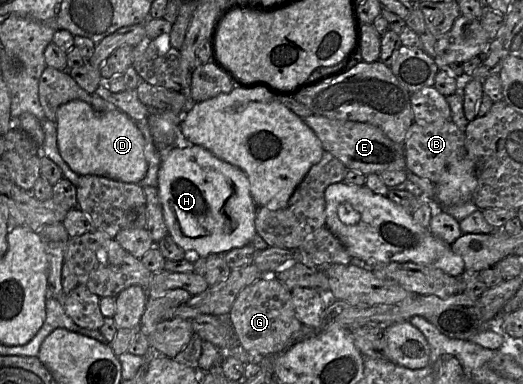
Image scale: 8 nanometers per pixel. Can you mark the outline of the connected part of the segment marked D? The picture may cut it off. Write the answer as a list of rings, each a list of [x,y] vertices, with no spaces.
[[[72,100],[58,107],[56,125],[59,153],[79,176],[97,175],[135,184],[145,177],[148,163],[144,156],[144,136],[121,110],[97,112],[84,101]]]

